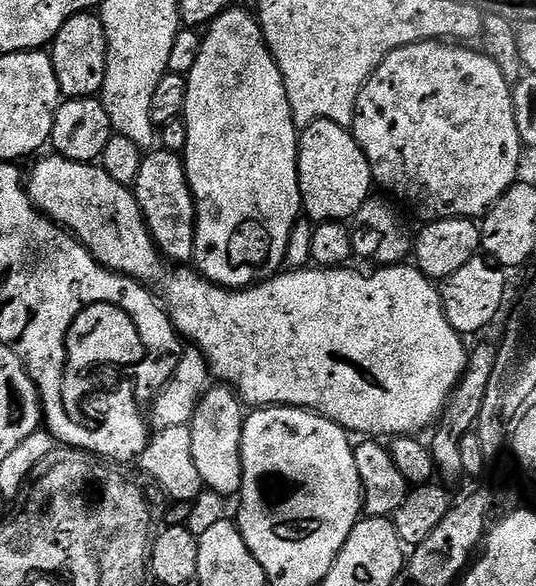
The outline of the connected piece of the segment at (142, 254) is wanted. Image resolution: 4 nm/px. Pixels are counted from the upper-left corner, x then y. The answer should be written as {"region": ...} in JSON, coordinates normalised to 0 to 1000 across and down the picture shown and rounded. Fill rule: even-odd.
{"region":[[[110,265],[95,266],[76,266],[73,270],[76,275],[60,288],[60,304],[56,300],[50,304],[49,321],[62,350],[90,375],[103,377],[106,384],[125,391],[151,418],[164,425],[164,433],[196,459],[205,459],[211,466],[224,466],[231,473],[248,473],[252,480],[271,490],[299,486],[300,497],[306,498],[302,519],[313,543],[326,555],[328,567],[345,584],[358,582],[351,585],[373,597],[394,642],[405,652],[438,666],[457,693],[545,691],[552,698],[578,698],[584,705],[599,705],[608,715],[631,722],[651,741],[679,739],[672,742],[687,749],[729,749],[756,742],[784,742],[789,732],[804,734],[826,713],[828,701],[836,696],[836,677],[851,666],[851,657],[866,638],[866,628],[873,625],[875,597],[866,596],[868,577],[851,568],[847,558],[840,558],[840,544],[832,544],[819,491],[793,466],[784,464],[774,451],[718,452],[715,457],[696,457],[692,462],[666,462],[657,456],[632,459],[547,457],[543,462],[524,462],[496,480],[465,486],[461,493],[418,493],[414,488],[399,485],[397,480],[386,480],[358,456],[321,459],[313,466],[313,452],[306,447],[304,439],[308,433],[284,399],[276,396],[276,382],[269,379],[269,362],[261,358],[261,350],[256,346],[252,328],[246,323],[215,309],[185,280],[160,275],[125,275],[121,268]]]}

